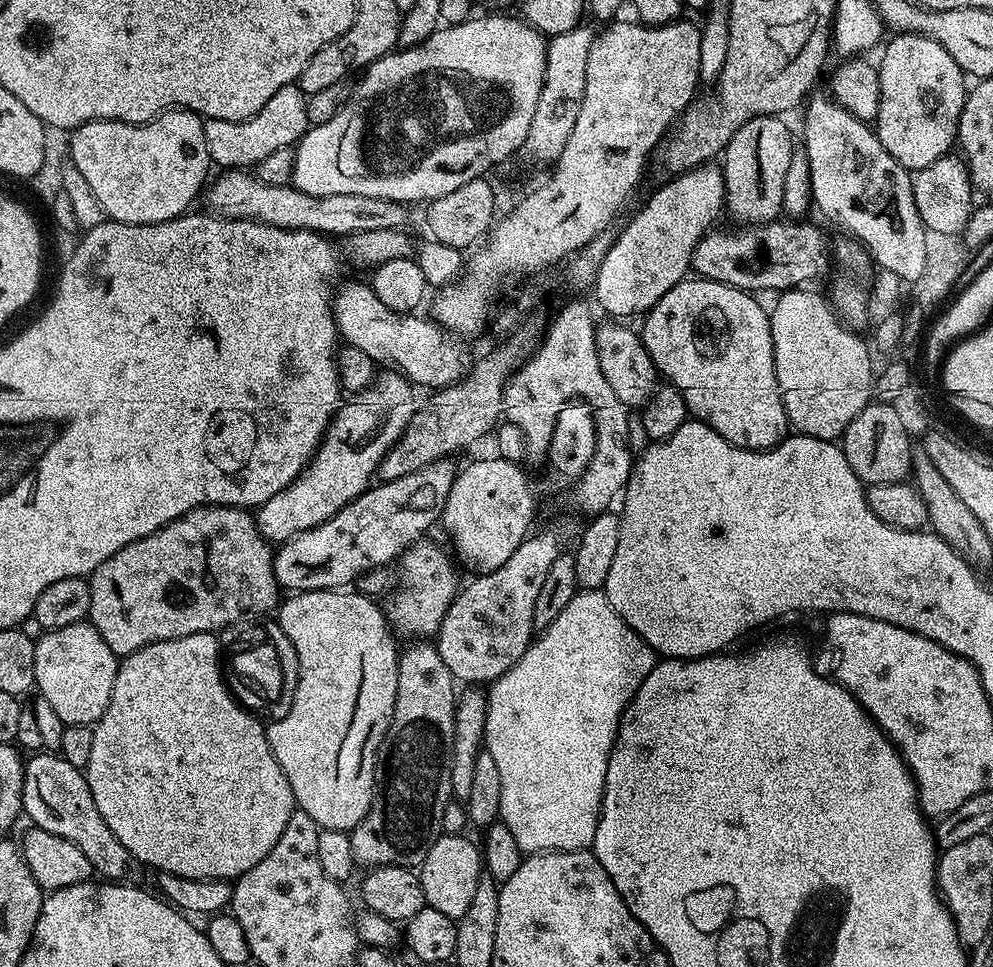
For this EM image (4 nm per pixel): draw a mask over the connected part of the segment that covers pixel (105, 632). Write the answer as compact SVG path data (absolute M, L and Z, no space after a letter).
M205 504L154 530L154 534L122 546L93 570L88 580L88 620L117 658L154 642L186 638L199 632L219 633L227 624L243 621L244 612L268 612L272 607L273 611L281 603L282 589L274 574L273 555L273 545L264 540L251 511L228 508L224 504Z

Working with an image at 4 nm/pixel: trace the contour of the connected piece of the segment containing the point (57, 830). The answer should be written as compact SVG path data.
M32 754L24 765L24 785L22 786L23 815L32 819L35 827L46 830L50 834L58 834L58 838L66 838L66 842L74 842L86 858L90 858L90 866L97 877L108 882L120 882L132 867L137 867L137 860L114 838L114 830L106 826L102 814L98 814L98 806L94 806L94 794L90 794L88 777L83 771L70 762L66 762L59 754Z

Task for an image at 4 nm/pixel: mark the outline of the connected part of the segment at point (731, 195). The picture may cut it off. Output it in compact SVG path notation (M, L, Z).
M779 116L748 120L723 150L724 203L737 225L769 224L784 211L783 186L794 151L792 132L784 122Z

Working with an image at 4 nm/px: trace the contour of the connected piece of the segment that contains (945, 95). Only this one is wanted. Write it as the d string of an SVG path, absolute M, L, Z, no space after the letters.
M897 33L887 44L881 60L878 60L881 98L874 121L874 131L882 146L905 169L917 172L930 166L938 158L947 155L955 145L956 128L967 96L966 74L944 46L932 38L916 33Z

